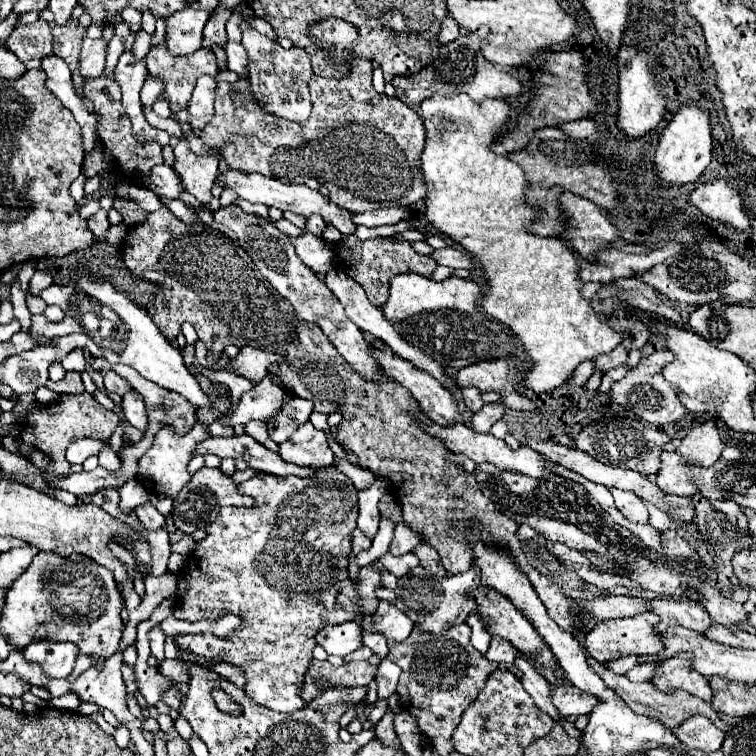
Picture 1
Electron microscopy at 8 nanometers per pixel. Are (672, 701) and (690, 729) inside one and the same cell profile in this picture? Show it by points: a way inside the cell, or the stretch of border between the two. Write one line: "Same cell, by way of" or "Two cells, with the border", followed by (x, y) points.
Two cells, with the border (674, 731), (685, 720), (688, 720), (691, 716), (696, 715), (707, 716), (707, 718), (711, 719), (712, 723), (715, 723), (716, 727), (718, 727)

